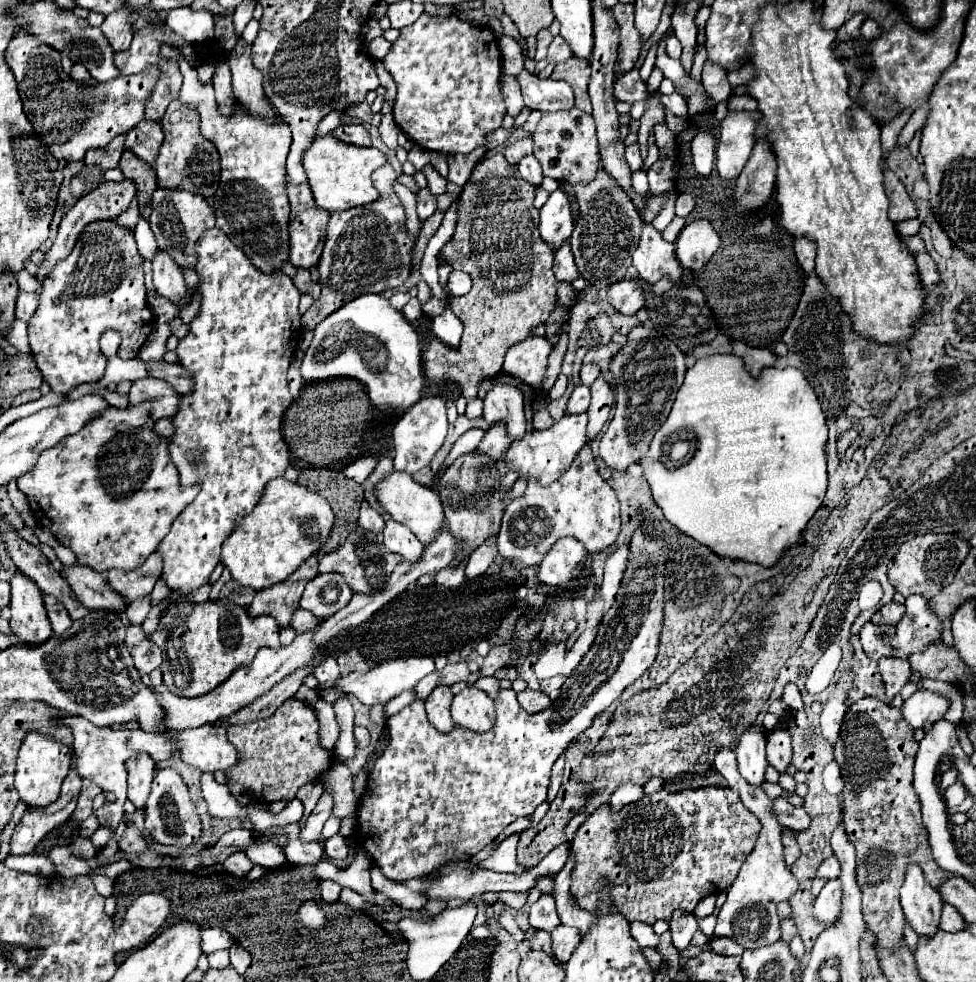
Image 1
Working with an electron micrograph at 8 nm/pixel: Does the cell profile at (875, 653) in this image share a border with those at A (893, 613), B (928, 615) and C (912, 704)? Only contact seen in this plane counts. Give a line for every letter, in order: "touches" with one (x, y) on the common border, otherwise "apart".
A: touches (881, 624)
B: touches (892, 640)
C: apart

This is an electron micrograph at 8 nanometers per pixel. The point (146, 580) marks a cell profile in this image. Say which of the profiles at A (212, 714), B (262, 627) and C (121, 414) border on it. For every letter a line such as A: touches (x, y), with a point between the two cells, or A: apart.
A: apart
B: apart
C: touches (132, 568)

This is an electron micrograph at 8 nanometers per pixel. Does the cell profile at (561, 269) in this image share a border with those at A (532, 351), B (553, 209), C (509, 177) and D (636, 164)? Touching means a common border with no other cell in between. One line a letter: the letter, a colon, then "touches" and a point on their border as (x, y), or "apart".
A: apart
B: touches (561, 245)
C: touches (552, 268)
D: apart

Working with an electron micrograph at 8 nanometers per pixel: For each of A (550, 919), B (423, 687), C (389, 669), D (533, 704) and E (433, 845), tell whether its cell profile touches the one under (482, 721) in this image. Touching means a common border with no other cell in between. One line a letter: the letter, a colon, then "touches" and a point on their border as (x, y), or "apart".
A: apart
B: apart
C: apart
D: apart
E: touches (483, 731)

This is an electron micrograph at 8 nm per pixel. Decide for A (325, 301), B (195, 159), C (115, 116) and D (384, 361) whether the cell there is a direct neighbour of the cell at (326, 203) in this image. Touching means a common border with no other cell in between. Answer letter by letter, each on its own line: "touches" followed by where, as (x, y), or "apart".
A: touches (367, 203)
B: apart
C: apart
D: apart

